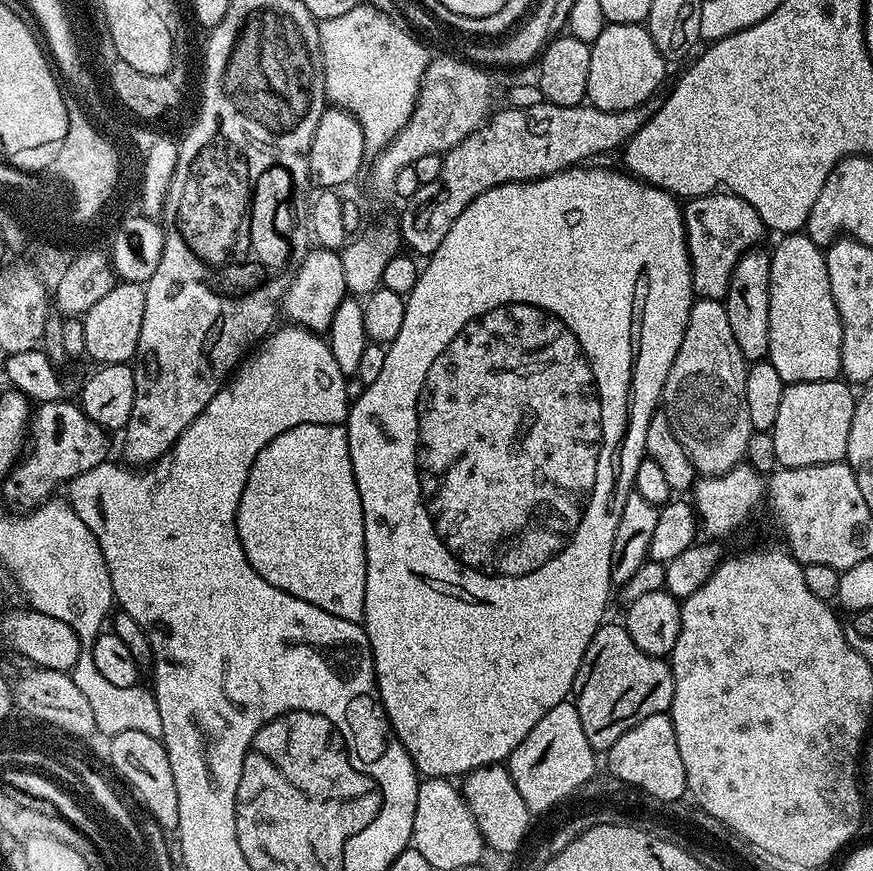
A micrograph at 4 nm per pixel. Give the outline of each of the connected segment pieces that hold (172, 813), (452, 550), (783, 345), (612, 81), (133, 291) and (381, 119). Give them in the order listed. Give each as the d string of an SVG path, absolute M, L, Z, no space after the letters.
M123 731L107 741L108 760L116 772L136 791L136 800L161 824L164 830L178 826L178 790L174 790L174 770L170 770L170 758L164 749L164 741L141 731Z
M573 166L543 176L537 180L525 180L515 184L499 184L474 198L458 218L450 226L446 238L427 257L425 266L417 278L417 284L406 296L402 330L387 345L386 362L382 362L382 370L378 378L370 382L360 397L351 401L348 410L346 427L349 436L350 462L353 463L354 478L357 480L358 494L361 495L362 510L365 520L365 564L366 592L365 614L362 627L368 636L372 661L376 671L376 690L380 693L380 704L384 714L392 724L392 730L402 742L402 746L410 754L417 773L421 777L463 778L476 768L484 768L487 764L499 764L507 761L508 755L516 749L538 726L538 722L554 706L565 703L572 691L572 683L580 669L582 658L586 654L586 646L590 646L590 638L600 625L605 623L604 611L608 608L608 595L614 591L610 574L610 558L614 546L614 530L618 530L618 522L622 518L622 506L626 506L626 498L633 492L635 475L641 462L638 458L610 458L616 448L616 440L620 432L624 432L624 396L628 396L628 406L632 404L632 390L628 390L628 376L632 376L632 360L668 360L674 362L678 354L678 346L682 346L682 338L686 334L686 326L690 318L690 310L694 303L692 290L692 267L688 261L688 239L684 237L684 209L681 201L664 188L656 188L636 179L627 171L615 172L612 168L588 168L592 166Z
M788 234L776 244L776 249L771 249L770 255L770 346L768 347L767 363L778 370L778 378L782 378L785 385L798 382L826 382L837 379L841 375L842 366L842 322L838 318L838 306L834 306L834 294L830 294L830 274L826 274L826 252L821 245L815 244L807 234Z
M605 23L602 34L591 45L590 70L587 103L598 110L621 112L647 105L648 99L660 88L664 80L664 64L666 58L654 46L654 38L650 38L644 24L610 24Z
M116 282L112 290L82 316L85 328L85 353L87 359L97 360L97 365L126 364L135 357L138 346L138 334L142 334L142 314L146 314L146 294L143 283Z
M368 2L354 6L354 10L349 10L341 19L319 21L324 95L335 107L345 108L351 116L356 117L368 150L386 147L398 134L398 130L406 126L420 93L424 71L428 68L429 49L407 28L396 24L386 13L379 12Z

